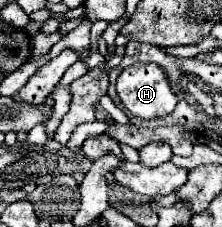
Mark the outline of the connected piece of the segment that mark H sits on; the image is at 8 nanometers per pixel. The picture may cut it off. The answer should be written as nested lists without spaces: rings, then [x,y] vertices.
[[[154,63],[126,67],[116,81],[116,89],[124,107],[140,119],[166,117],[177,104],[164,69]]]

